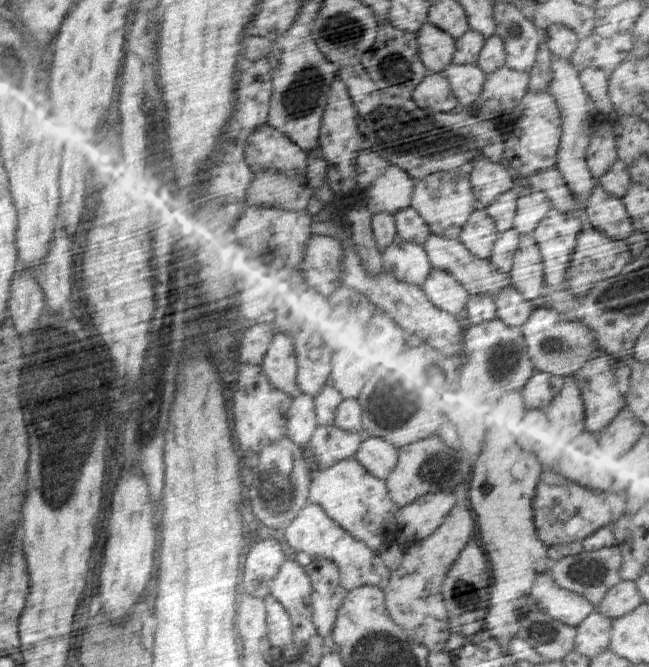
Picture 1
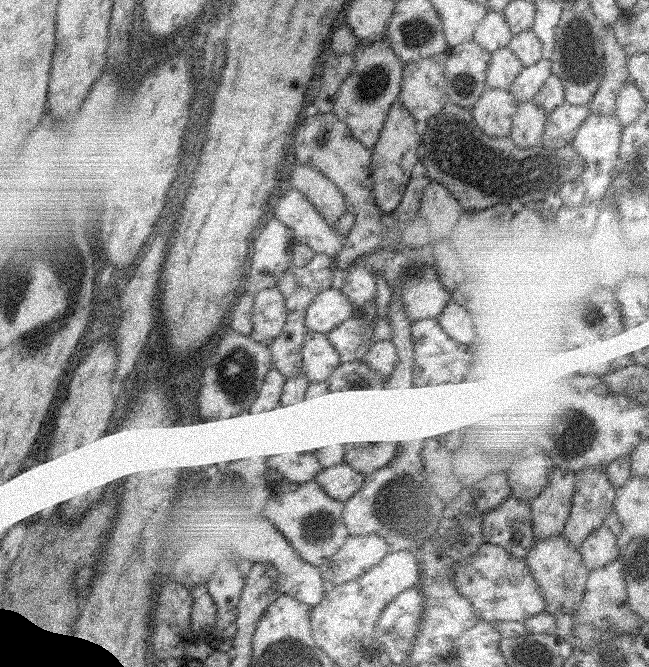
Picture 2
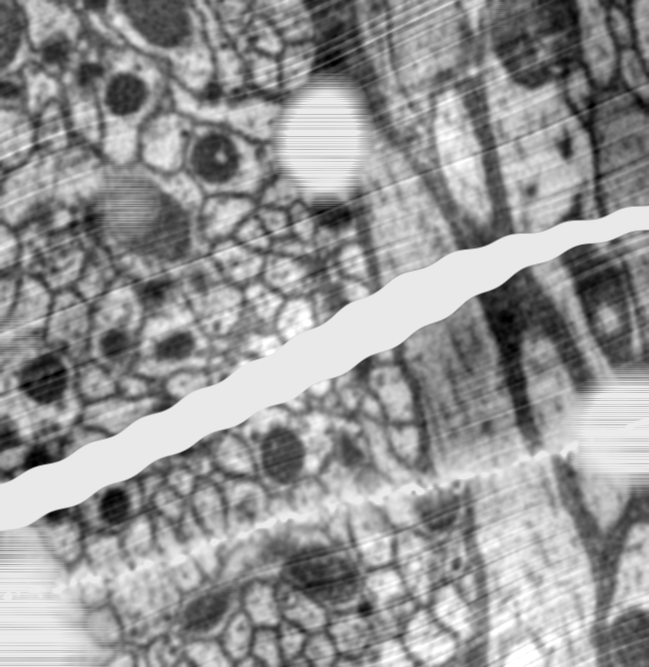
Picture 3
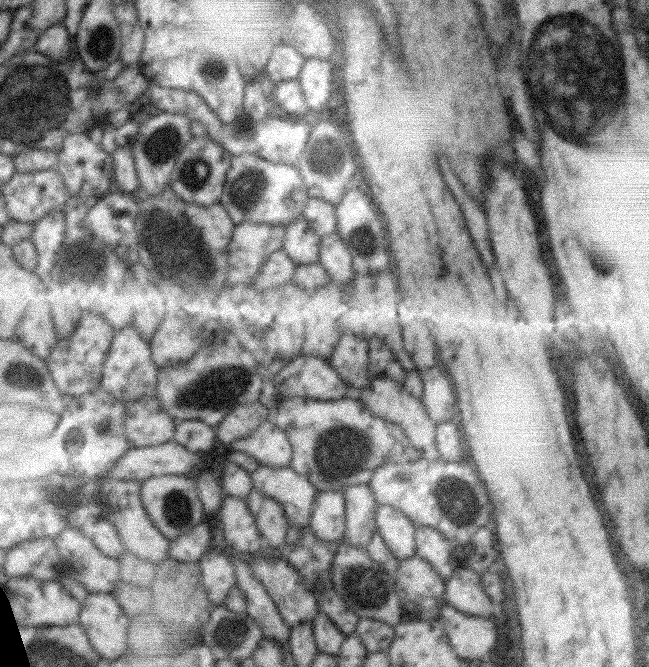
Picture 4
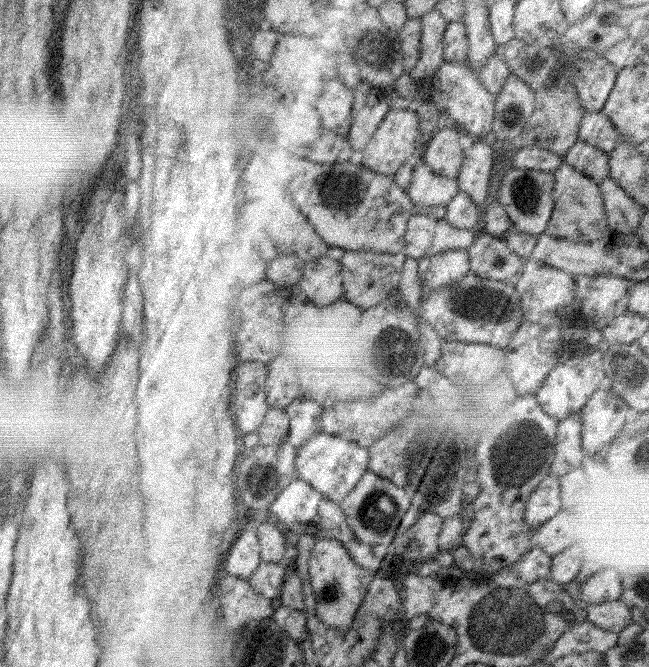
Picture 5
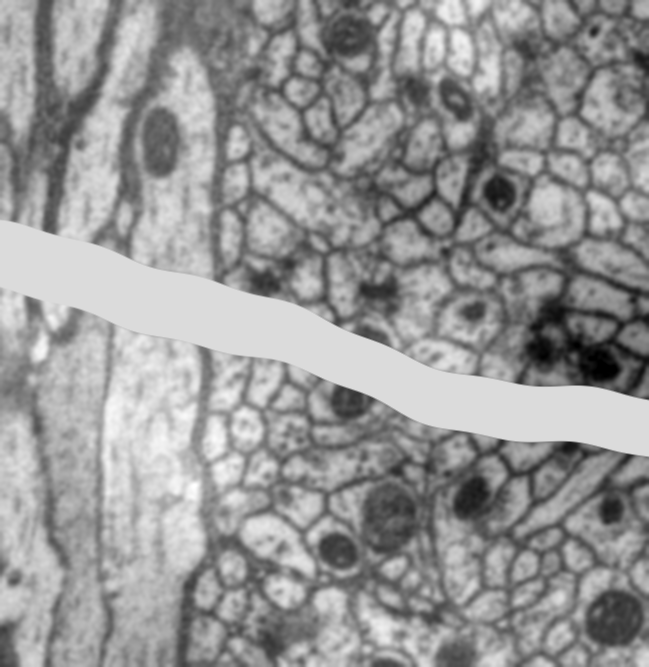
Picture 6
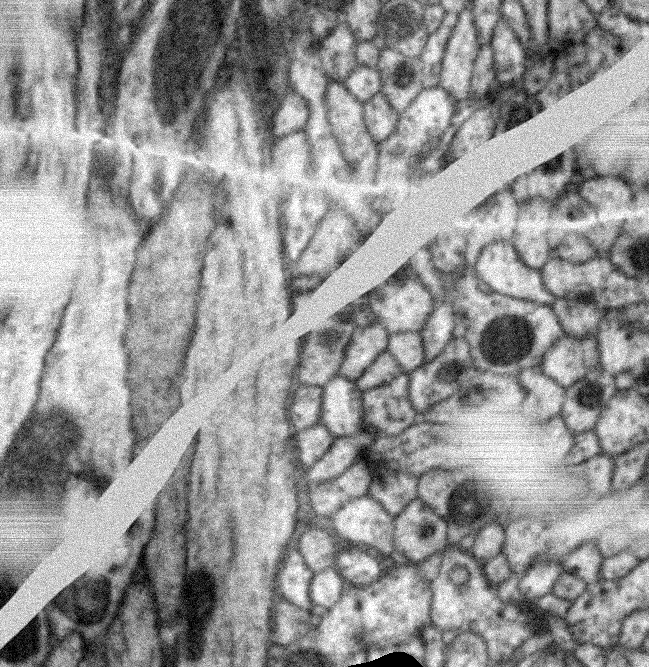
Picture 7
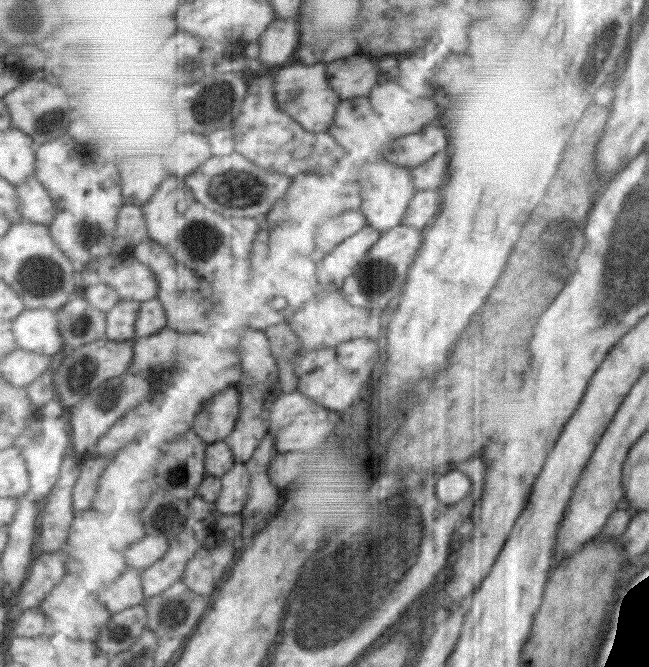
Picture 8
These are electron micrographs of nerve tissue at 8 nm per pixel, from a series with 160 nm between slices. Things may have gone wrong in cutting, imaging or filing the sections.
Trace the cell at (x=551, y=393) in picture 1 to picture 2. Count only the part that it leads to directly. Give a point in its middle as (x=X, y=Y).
(x=529, y=474)

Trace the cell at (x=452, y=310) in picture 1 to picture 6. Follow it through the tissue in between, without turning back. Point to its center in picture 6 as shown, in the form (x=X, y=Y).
(x=419, y=292)

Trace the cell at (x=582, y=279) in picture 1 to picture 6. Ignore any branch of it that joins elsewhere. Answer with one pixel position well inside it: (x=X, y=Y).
(x=500, y=194)

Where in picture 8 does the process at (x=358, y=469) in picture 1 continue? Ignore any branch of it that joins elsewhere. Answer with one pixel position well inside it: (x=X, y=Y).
(x=357, y=129)

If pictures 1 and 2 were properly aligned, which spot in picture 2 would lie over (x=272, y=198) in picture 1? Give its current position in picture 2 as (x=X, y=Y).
(x=313, y=185)

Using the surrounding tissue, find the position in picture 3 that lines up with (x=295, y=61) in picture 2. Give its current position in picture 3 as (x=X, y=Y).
(x=505, y=549)

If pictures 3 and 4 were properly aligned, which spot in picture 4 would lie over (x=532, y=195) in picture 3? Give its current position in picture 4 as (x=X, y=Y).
(x=568, y=224)

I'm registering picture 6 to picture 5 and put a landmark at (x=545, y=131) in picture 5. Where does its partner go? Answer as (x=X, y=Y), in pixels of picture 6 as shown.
(x=525, y=129)

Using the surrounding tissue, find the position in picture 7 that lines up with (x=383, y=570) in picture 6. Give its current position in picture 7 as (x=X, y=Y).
(x=472, y=547)

